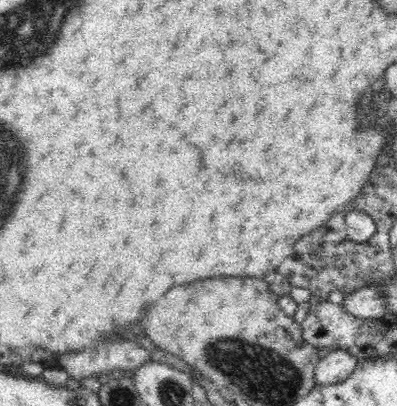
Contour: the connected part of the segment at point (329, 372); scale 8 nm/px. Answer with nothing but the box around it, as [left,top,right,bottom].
[315,349,359,385]

